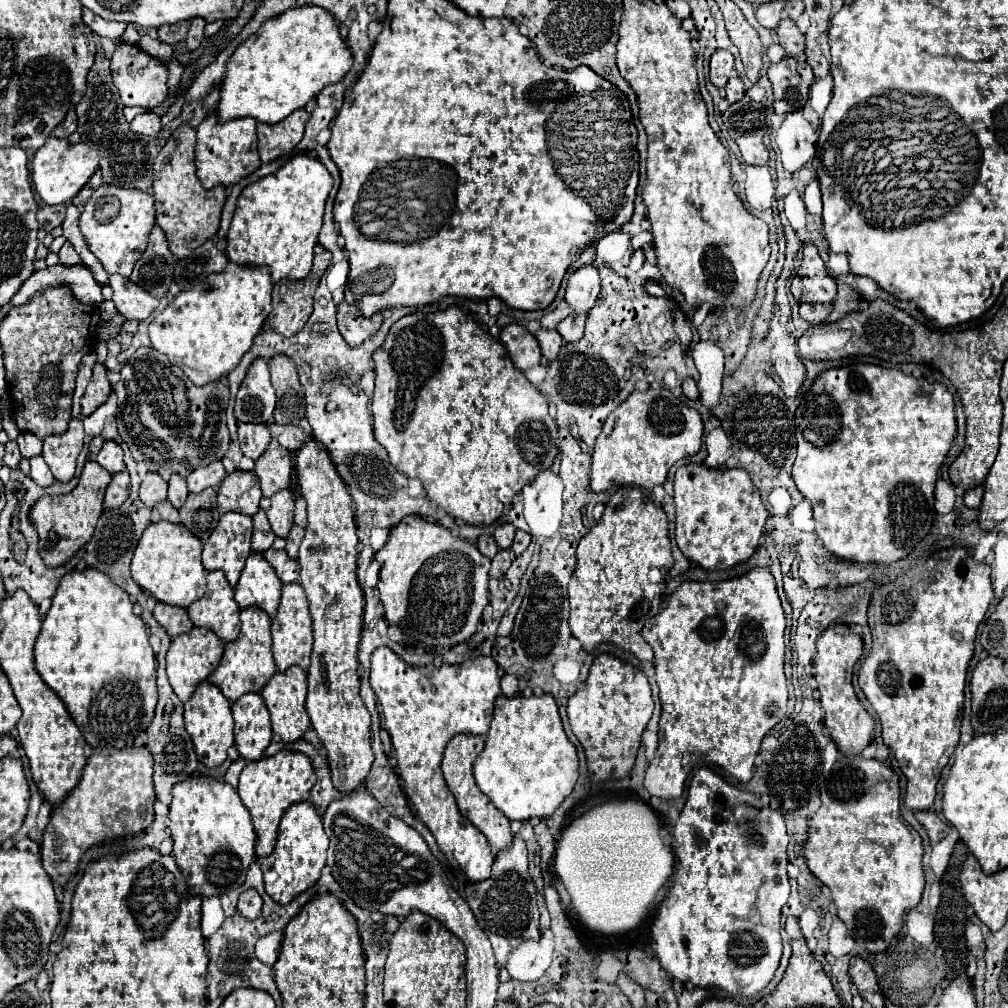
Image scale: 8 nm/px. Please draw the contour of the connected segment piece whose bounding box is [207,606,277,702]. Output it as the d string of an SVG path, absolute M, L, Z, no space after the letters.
M249 606L241 610L241 634L237 640L225 644L223 658L219 666L209 674L209 682L219 686L229 702L235 702L239 696L247 692L259 692L271 676L277 672L273 654L271 654L271 618L257 606Z

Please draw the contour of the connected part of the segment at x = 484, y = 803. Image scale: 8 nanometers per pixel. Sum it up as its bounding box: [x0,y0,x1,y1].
[443,734,513,854]

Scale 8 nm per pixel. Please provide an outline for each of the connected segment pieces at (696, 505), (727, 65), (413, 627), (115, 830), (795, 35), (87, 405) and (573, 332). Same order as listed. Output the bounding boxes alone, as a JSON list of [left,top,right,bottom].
[[673,464,767,572],[709,50,733,88],[375,516,491,652],[41,746,153,884],[777,18,805,58],[81,362,111,416],[559,316,585,342]]

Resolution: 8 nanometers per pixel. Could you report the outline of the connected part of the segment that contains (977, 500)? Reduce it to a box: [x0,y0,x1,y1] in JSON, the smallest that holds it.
[963,486,983,510]

